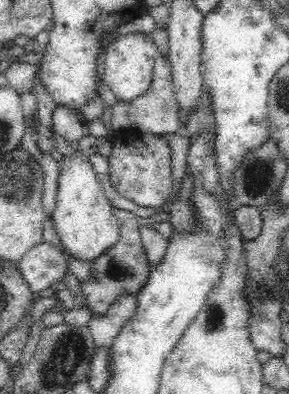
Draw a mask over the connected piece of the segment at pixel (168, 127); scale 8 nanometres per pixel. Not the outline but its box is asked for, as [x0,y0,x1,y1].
[128,54,182,134]

